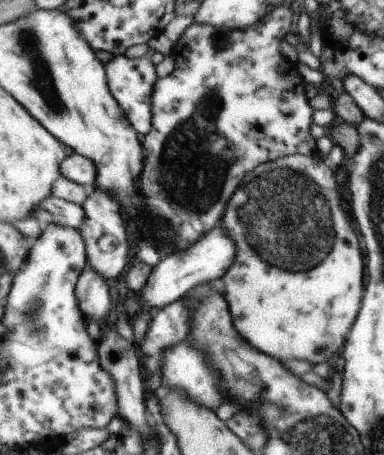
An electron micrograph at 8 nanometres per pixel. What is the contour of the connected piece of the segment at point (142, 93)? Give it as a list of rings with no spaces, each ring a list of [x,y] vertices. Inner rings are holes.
[[[125,54],[112,56],[106,61],[106,73],[109,77],[110,91],[117,98],[118,103],[125,110],[130,123],[134,125],[134,129],[142,131],[144,135],[150,133],[153,128],[153,93],[154,85],[159,79],[157,74],[157,66],[152,63],[150,57],[130,58]]]

